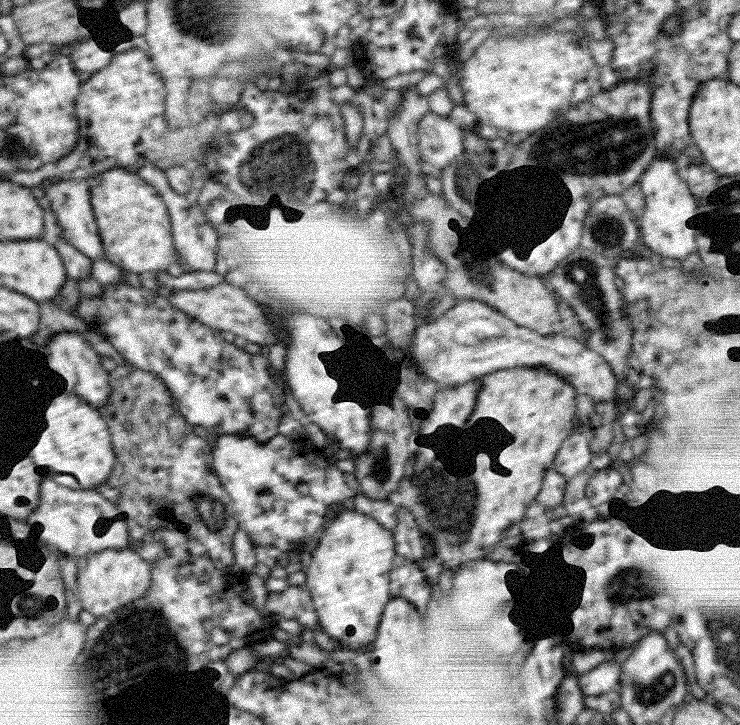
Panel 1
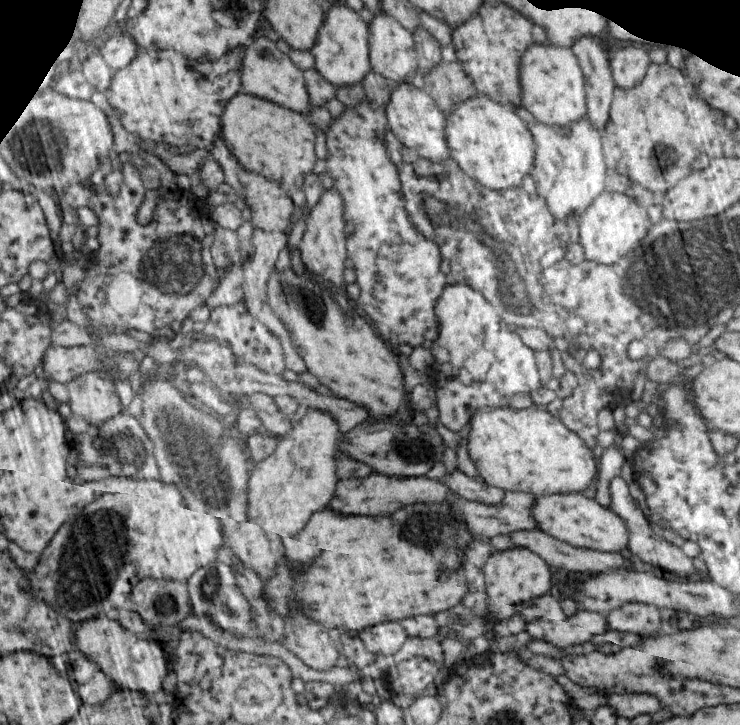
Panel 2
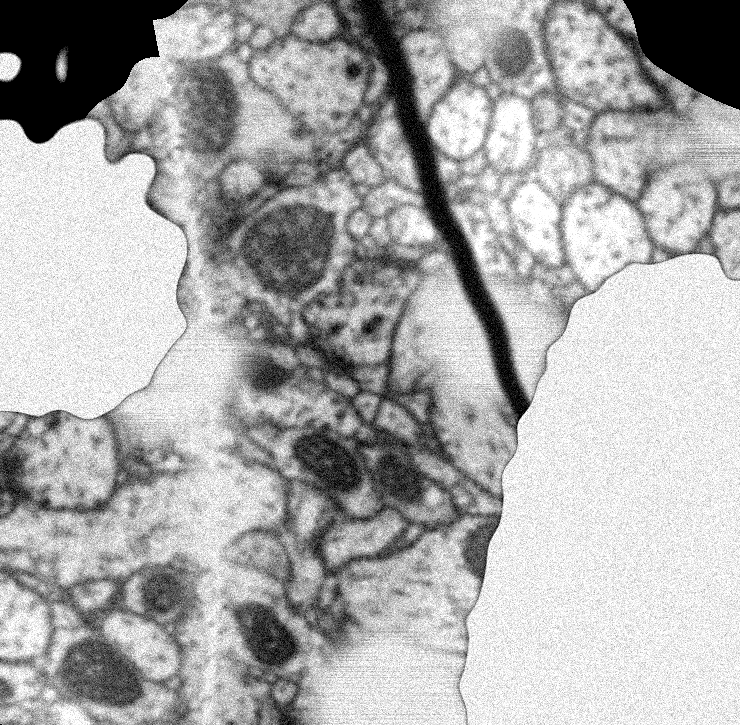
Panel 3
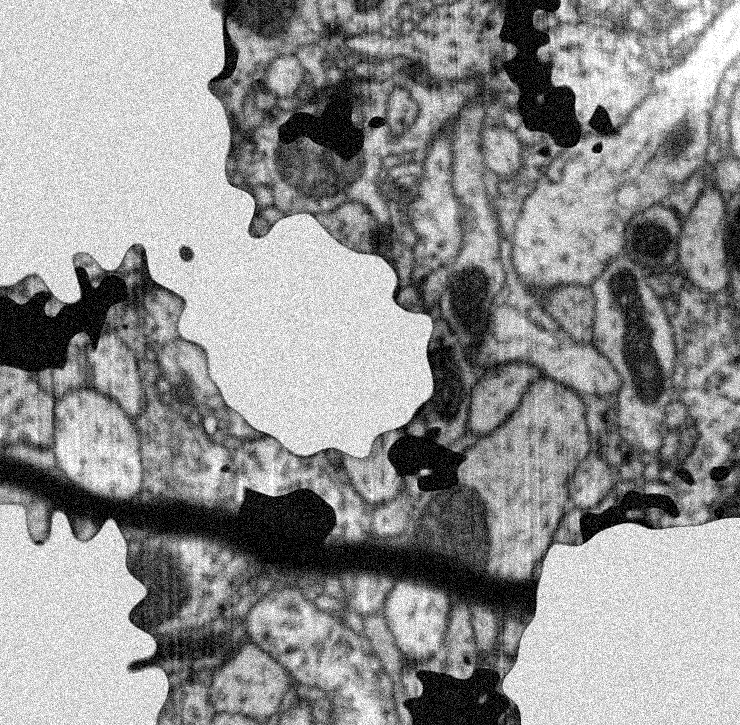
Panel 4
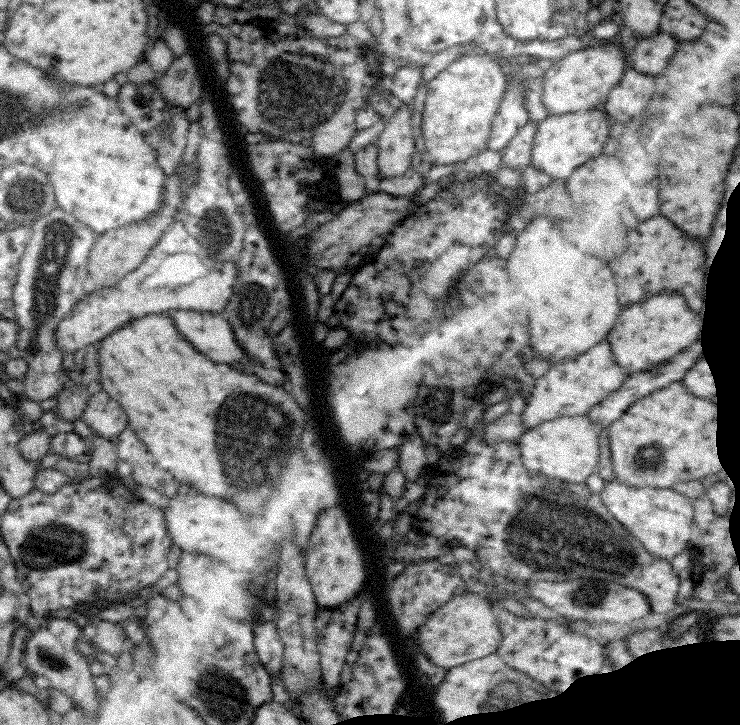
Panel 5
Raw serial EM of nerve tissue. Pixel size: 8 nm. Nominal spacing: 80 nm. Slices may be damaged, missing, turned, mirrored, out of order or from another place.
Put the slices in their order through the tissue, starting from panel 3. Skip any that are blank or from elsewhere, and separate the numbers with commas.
3, 4, 5, 1, 2

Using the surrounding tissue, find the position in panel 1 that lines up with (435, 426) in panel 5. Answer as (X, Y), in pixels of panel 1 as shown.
(223, 539)

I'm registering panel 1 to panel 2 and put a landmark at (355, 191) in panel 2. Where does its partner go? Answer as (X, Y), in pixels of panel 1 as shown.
(153, 319)

